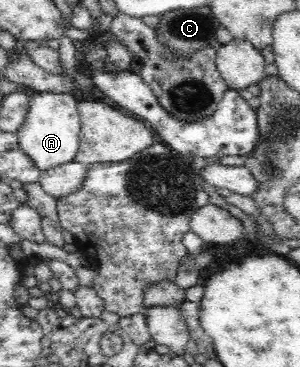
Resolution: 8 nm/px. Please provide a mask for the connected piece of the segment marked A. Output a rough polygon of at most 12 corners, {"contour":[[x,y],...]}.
{"contour":[[26,90],[24,154],[40,172],[73,161],[79,101]]}

